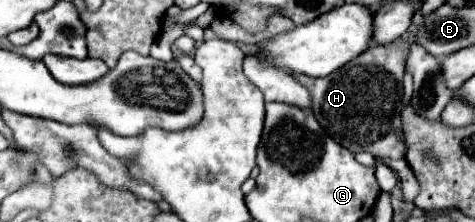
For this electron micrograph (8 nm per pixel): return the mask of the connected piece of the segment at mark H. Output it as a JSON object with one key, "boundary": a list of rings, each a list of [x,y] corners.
{"boundary":[[[395,40],[387,46],[369,46],[361,56],[353,58],[339,70],[323,76],[323,78],[311,78],[303,74],[291,72],[291,76],[297,82],[303,82],[311,94],[311,108],[315,112],[317,122],[335,138],[341,146],[349,148],[351,152],[371,152],[375,158],[405,158],[407,146],[403,140],[401,130],[401,108],[403,108],[403,74],[405,74],[405,60],[407,60],[407,46],[411,42]]]}

